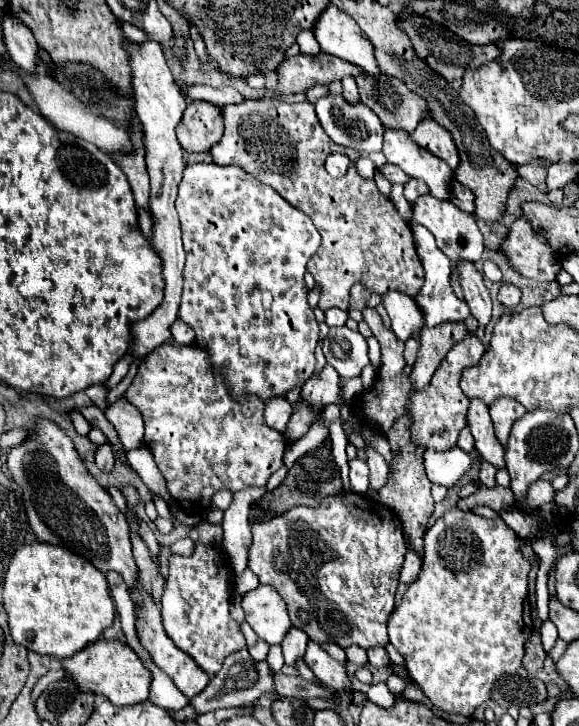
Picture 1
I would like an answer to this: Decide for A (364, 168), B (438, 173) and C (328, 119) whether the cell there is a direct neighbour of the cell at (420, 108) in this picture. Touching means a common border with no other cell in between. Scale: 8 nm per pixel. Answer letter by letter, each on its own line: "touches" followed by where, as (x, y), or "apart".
A: apart
B: touches (397, 129)
C: touches (373, 112)

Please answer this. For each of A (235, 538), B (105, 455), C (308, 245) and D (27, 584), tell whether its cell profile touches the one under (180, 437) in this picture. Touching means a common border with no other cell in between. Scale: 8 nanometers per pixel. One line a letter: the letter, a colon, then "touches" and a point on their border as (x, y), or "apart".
A: touches (248, 487)
B: apart
C: touches (223, 379)
D: apart

